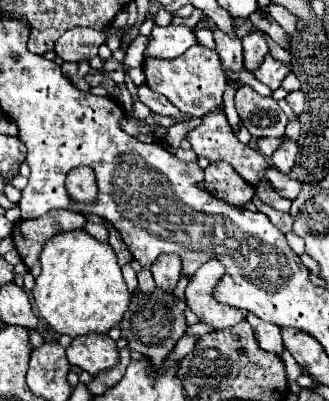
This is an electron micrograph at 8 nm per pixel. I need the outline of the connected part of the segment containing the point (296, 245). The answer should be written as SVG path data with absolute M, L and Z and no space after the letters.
M293 231L286 234L286 239L288 245L298 256L305 253L305 242L299 236L297 236Z

